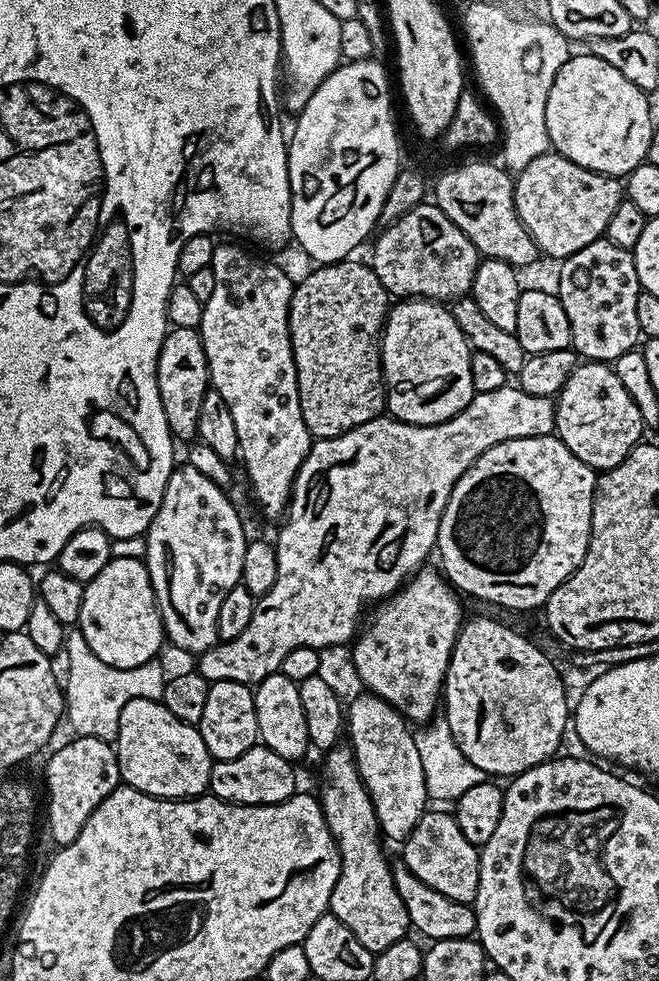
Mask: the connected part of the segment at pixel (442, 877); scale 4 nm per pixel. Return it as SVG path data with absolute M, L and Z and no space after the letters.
M425 811L418 826L410 833L407 840L403 841L403 863L426 886L438 890L451 900L463 904L472 904L476 899L478 878L480 877L480 854L477 845L466 842L462 830L458 830L455 815L444 812Z

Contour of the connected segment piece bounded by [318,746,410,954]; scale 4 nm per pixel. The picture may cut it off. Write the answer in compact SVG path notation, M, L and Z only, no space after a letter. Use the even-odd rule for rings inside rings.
M337 746L325 756L328 757L324 760L324 785L318 791L318 799L332 837L336 839L336 849L340 851L340 877L332 891L330 912L352 931L362 946L375 954L409 935L406 906L402 906L402 898L398 898L392 868L380 849L382 836L376 823L376 811L356 768L351 747Z

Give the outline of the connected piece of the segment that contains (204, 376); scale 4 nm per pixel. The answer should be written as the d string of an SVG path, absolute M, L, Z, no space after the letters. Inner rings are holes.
M172 328L164 333L160 357L156 363L156 381L158 394L162 398L162 410L166 414L168 429L173 437L177 441L195 441L202 398L210 391L206 350L202 346L202 338L197 329Z

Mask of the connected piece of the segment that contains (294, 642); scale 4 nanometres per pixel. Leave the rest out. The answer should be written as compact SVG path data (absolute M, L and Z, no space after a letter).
M505 386L489 392L477 392L461 412L454 418L450 418L441 424L407 424L401 420L392 419L391 415L381 414L375 416L370 422L358 426L349 432L343 432L341 436L320 438L312 445L312 449L306 454L298 474L294 478L292 496L288 500L288 511L282 517L279 525L280 533L274 539L276 549L276 561L278 562L278 574L274 578L274 586L265 596L259 597L254 606L254 614L250 614L250 626L238 634L238 638L216 643L212 648L199 653L198 671L202 678L210 682L242 682L249 686L255 686L265 680L270 674L280 671L282 658L290 654L290 650L299 648L314 648L321 650L336 645L347 645L357 635L360 615L364 612L364 604L375 605L387 597L392 597L400 591L420 569L425 567L424 559L433 555L436 548L436 539L440 529L440 519L446 510L446 502L462 474L479 458L486 450L494 445L501 444L514 438L530 438L531 436L551 436L556 430L556 401L551 396L539 396L538 394L526 394L518 386Z

